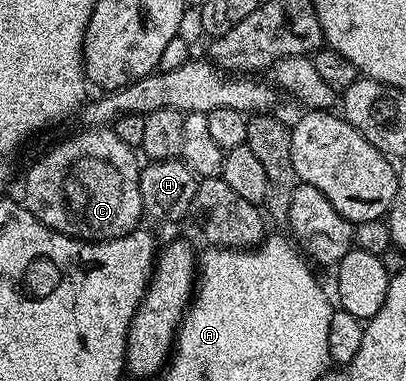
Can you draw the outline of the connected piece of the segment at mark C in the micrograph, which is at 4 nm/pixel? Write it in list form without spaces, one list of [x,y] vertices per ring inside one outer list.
[[[89,126],[84,129],[86,132],[77,132],[74,136],[66,138],[62,144],[57,144],[50,150],[46,156],[41,156],[29,168],[29,173],[25,176],[25,197],[23,203],[31,214],[35,214],[35,218],[39,218],[39,222],[43,222],[53,232],[61,232],[65,236],[74,236],[76,240],[86,242],[96,242],[99,240],[114,240],[120,236],[126,236],[127,233],[138,227],[143,220],[143,198],[139,192],[139,178],[141,177],[142,165],[137,164],[138,153],[128,144],[123,142],[123,138],[115,135],[112,127],[109,126]]]

